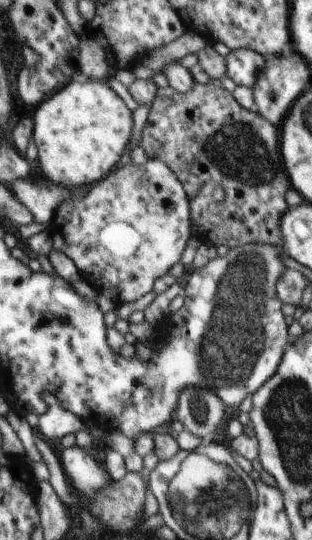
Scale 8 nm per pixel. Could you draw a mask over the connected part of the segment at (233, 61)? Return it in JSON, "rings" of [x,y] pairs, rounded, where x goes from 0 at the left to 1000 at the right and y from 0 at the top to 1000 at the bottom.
{"rings":[[[750,91],[721,106],[728,141],[766,159],[817,161],[824,137],[843,135],[853,106],[801,91]]]}

